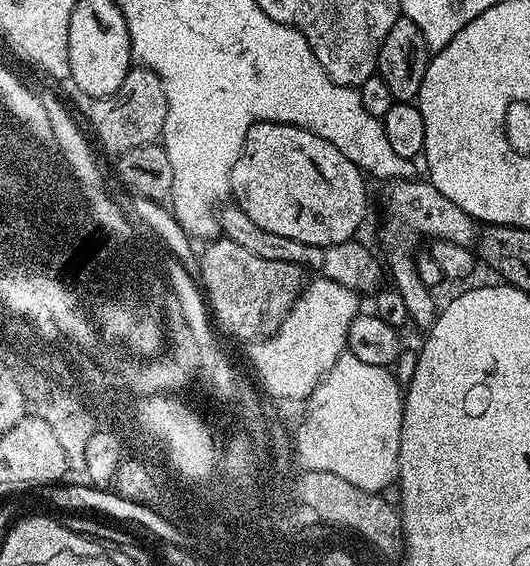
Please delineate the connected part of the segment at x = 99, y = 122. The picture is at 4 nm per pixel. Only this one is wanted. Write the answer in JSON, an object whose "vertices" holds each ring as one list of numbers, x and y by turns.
{"vertices":[[133,65,118,92,95,99,91,106,88,118,92,121,92,130,112,156,125,154,130,148,153,145,163,135,168,111,166,92,159,76,145,66]]}

